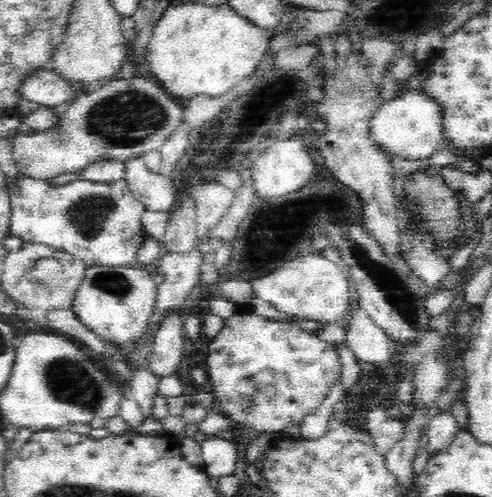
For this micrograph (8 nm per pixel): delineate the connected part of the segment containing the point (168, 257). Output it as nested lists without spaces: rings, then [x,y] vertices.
[[[198,243],[187,253],[166,252],[158,261],[160,266],[159,274],[162,274],[164,282],[158,285],[158,300],[154,308],[154,316],[148,328],[148,334],[151,335],[156,330],[161,318],[170,308],[178,307],[190,294],[192,288],[198,284],[200,279],[200,268],[204,264],[204,251]]]

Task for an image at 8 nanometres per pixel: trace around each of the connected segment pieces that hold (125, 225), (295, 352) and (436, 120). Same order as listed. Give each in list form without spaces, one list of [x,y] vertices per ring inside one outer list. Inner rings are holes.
[[[20,174],[18,188],[8,183],[8,191],[12,200],[12,216],[10,216],[10,236],[19,236],[26,243],[44,244],[54,250],[62,250],[76,255],[87,268],[92,266],[138,266],[138,254],[146,242],[144,231],[145,205],[136,198],[128,181],[92,182],[76,179],[70,184],[52,187],[46,180],[28,178]]]
[[[239,309],[224,320],[223,329],[209,346],[206,372],[214,386],[217,409],[230,420],[235,420],[254,432],[300,429],[306,417],[317,412],[342,378],[342,360],[335,340],[327,339],[325,332],[307,332],[300,327],[300,322],[295,317],[290,320],[275,320],[252,310],[242,312]]]
[[[422,89],[407,92],[396,100],[384,102],[372,118],[372,135],[392,154],[406,156],[408,160],[430,158],[436,154],[444,137],[444,105]]]

